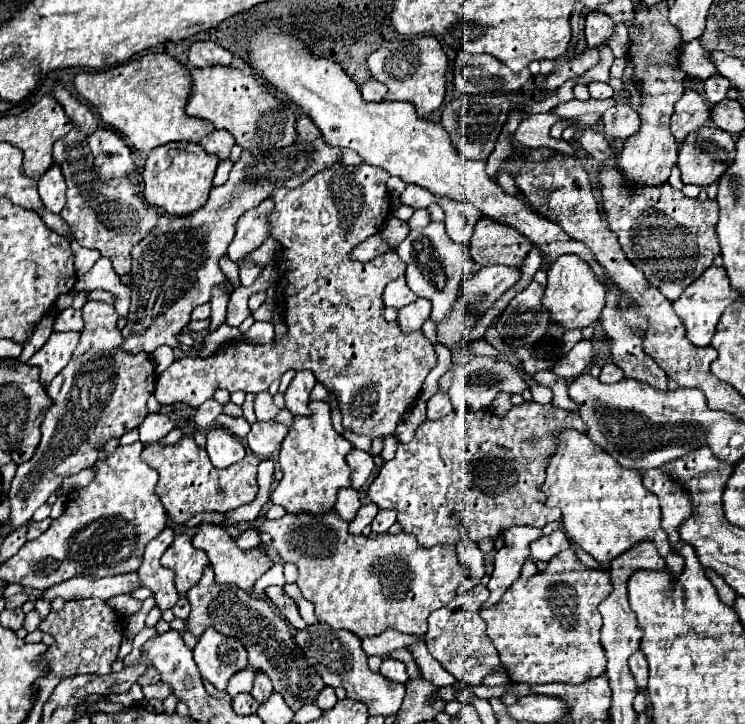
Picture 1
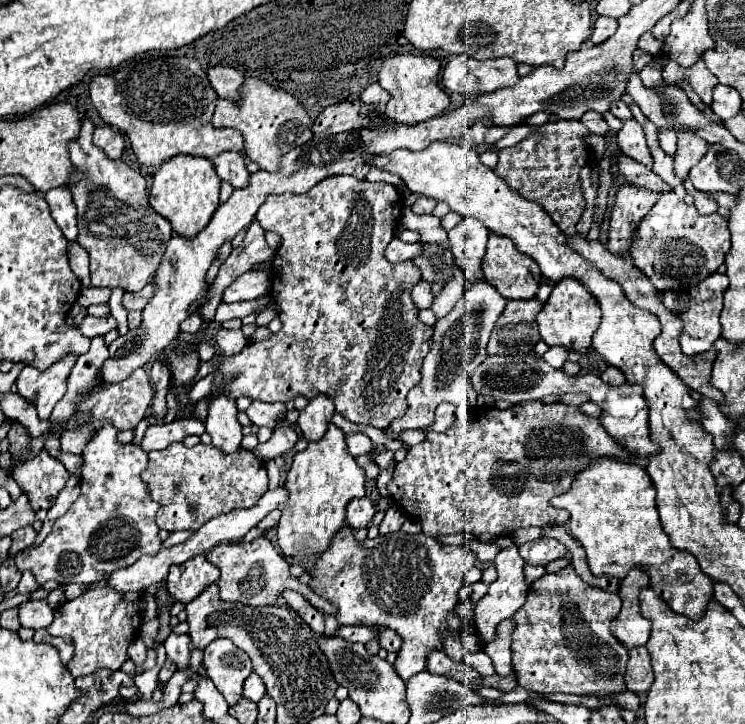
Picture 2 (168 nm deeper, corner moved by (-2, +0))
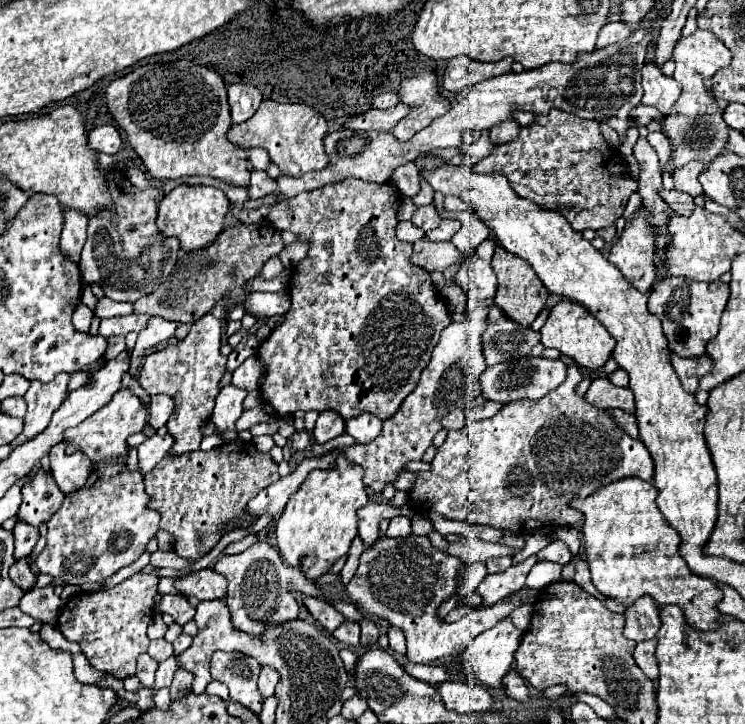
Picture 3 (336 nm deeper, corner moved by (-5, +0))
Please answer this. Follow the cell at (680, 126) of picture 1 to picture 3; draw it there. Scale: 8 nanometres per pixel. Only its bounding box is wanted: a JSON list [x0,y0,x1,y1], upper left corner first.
[672,162,706,196]

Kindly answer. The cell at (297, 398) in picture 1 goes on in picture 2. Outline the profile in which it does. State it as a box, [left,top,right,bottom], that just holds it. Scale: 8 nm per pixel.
[299,394,335,442]

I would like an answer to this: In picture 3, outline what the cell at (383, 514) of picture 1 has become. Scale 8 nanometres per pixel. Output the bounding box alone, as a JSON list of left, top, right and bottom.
[386,516,410,538]

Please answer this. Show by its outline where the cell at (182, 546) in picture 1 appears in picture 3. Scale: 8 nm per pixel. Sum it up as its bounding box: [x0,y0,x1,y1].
[174,568,226,600]

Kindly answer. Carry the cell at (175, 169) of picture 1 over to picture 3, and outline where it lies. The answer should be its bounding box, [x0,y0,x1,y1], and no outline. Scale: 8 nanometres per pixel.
[158,184,228,252]

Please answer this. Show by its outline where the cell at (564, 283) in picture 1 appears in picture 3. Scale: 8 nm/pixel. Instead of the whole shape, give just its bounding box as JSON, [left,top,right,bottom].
[540,300,616,370]

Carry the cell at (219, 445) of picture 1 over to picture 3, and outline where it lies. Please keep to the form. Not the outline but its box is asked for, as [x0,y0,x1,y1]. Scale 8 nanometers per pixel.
[212,386,246,432]

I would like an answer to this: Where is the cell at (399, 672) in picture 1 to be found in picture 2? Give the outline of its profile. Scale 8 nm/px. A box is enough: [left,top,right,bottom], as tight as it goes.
[309,526,475,682]

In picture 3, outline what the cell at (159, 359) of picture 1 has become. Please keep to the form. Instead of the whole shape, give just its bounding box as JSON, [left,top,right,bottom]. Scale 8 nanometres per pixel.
[148,394,172,430]

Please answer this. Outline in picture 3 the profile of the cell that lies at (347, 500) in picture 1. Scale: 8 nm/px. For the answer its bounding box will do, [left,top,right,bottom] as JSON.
[358,502,414,546]

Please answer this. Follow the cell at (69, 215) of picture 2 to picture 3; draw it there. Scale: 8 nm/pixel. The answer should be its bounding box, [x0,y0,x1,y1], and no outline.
[60,210,88,262]

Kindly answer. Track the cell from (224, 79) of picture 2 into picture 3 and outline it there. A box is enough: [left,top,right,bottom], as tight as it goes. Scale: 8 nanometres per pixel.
[228,84,262,122]

